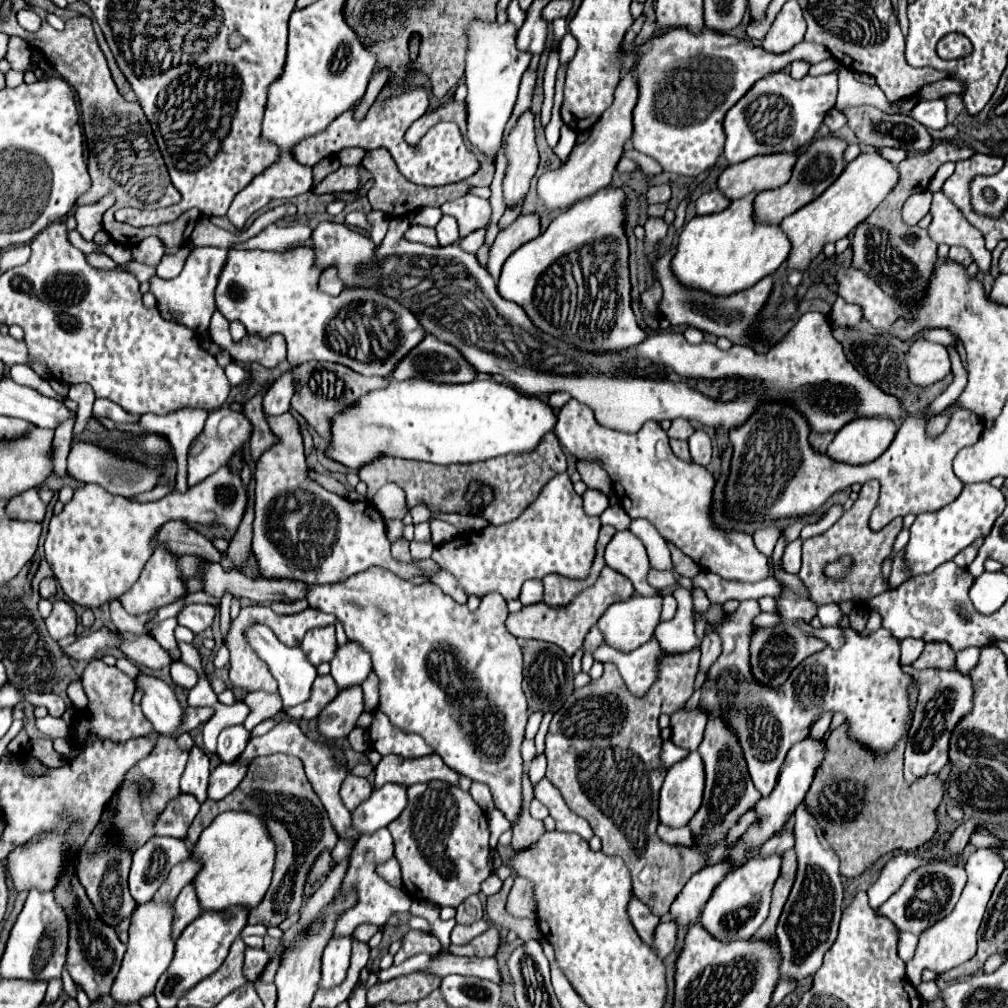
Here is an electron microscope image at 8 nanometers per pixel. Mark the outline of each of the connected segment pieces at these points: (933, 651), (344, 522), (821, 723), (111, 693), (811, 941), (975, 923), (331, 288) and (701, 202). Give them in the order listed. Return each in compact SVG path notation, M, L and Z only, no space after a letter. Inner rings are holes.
M927 644L919 660L913 662L913 668L921 670L929 666L943 666L953 670L953 662L955 662L955 652L947 644Z
M287 412L285 416L267 416L271 432L277 436L277 442L261 454L257 460L255 470L255 520L253 520L253 558L257 560L257 570L261 576L271 578L267 574L287 574L285 578L291 580L303 580L307 584L333 584L341 582L345 578L341 576L353 576L359 572L369 570L371 566L385 568L393 574L397 574L403 580L411 580L415 576L425 576L425 572L417 568L415 562L399 562L389 552L389 542L385 534L385 520L383 516L373 508L373 504L367 502L351 502L337 494L327 492L323 486L319 486L313 478L307 476L307 462L303 454L303 438L299 434L297 420ZM297 574L333 574L335 578L325 576L297 576Z
M830 712L823 713L820 718L813 724L809 737L813 740L822 739L829 729L833 714Z
M89 662L83 672L83 688L89 698L85 712L71 724L71 746L73 754L69 760L79 758L83 748L93 740L111 740L111 742L127 742L133 738L145 738L153 734L151 722L141 712L141 706L133 704L135 682L123 674L117 666L107 666L105 662Z
M801 802L795 810L795 852L799 860L797 878L783 914L777 924L777 940L781 948L781 978L803 980L819 970L825 950L829 950L837 938L843 904L843 884L839 876L837 854L829 848L817 826L815 816Z
M977 848L969 860L967 860L967 886L955 906L955 910L951 914L947 914L947 918L939 920L933 924L933 930L931 934L927 936L927 930L921 932L919 936L919 944L917 944L917 950L913 954L913 958L909 962L905 962L907 966L907 980L913 984L913 986L919 986L921 984L921 974L923 970L933 970L935 974L943 974L963 962L967 962L969 958L975 956L975 950L977 950L977 930L981 926L981 920L983 920L983 914L985 914L985 908L987 908L987 902L991 898L991 892L1001 876L1001 872L1005 870L1005 862L999 854L987 850L987 848Z
M333 266L323 272L323 276L321 276L321 290L331 294L331 296L337 296L343 290L343 282L337 276L337 270Z
M711 190L711 192L701 194L695 204L697 204L697 214L705 216L705 214L715 214L715 212L725 210L731 204L731 200L721 196L719 190Z

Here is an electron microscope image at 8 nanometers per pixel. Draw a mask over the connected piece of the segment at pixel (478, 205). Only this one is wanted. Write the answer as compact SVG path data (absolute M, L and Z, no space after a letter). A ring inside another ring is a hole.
M465 194L463 198L457 198L453 202L445 202L441 206L443 214L453 216L459 224L459 238L465 238L467 234L487 228L491 220L491 206L487 200L475 196L475 194Z

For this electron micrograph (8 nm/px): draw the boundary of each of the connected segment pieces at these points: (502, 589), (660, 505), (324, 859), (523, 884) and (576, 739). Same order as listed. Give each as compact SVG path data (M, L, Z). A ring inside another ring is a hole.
M561 472L549 480L541 496L517 520L501 526L489 524L481 532L461 534L453 542L437 546L431 560L449 570L467 594L481 598L489 592L497 592L509 600L519 598L521 586L529 578L561 574L565 578L585 580L595 558L599 528L599 518L583 512L583 500L575 494L569 474Z
M569 400L569 404L565 404L557 414L555 434L561 442L561 446L565 446L565 450L569 454L573 454L575 458L593 460L603 466L603 470L613 480L613 488L621 500L621 508L633 520L635 518L649 520L667 542L671 542L683 554L687 554L701 570L709 570L727 580L733 578L733 580L741 580L741 582L759 582L759 580L767 578L767 574L769 574L767 558L755 548L753 536L747 532L739 532L739 530L723 530L713 524L711 508L713 508L713 488L717 482L715 476L703 466L697 466L693 462L685 462L681 458L673 456L673 452L669 448L669 436L657 422L647 422L637 434L627 434L627 432L599 426L593 416L593 410L589 406L581 404L577 400Z
M321 854L321 856L317 858L317 862L313 864L313 872L309 874L309 884L311 884L319 874L331 872L331 868L333 868L333 864L331 864L331 854Z
M521 876L515 878L507 900L507 912L517 918L535 918L535 902L533 902L533 884Z
M699 652L689 654L667 654L659 662L659 676L653 686L643 696L635 696L627 690L617 666L605 662L603 676L589 682L587 686L573 690L563 708L553 716L547 738L545 738L545 758L547 758L547 780L557 786L567 802L567 806L585 818L593 828L593 834L601 838L603 852L607 856L621 856L633 876L635 896L651 908L655 916L669 912L669 906L683 890L687 880L701 870L701 856L697 852L685 852L683 848L669 848L657 836L659 826L659 790L667 774L661 764L661 736L657 718L663 712L675 712L681 704L691 698L693 680L697 674Z

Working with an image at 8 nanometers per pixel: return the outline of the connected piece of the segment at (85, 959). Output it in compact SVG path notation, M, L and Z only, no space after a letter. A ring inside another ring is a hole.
M73 880L73 884L59 884L53 890L53 894L57 896L57 902L65 908L69 916L69 956L67 956L69 974L73 982L83 988L89 1000L97 1002L101 996L111 992L111 986L117 978L125 954L125 944L117 938L113 928L107 928L107 924L99 922L99 916L95 908L89 904L89 898L79 880Z

